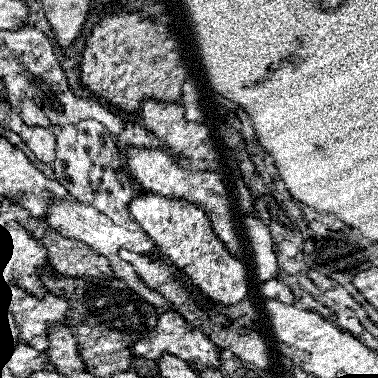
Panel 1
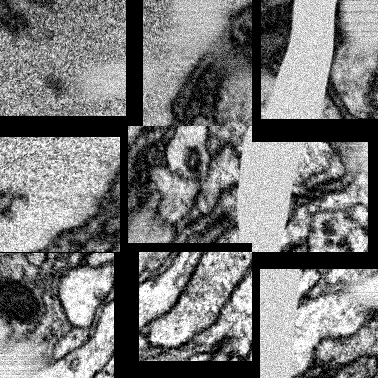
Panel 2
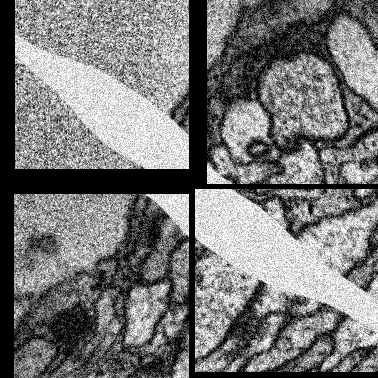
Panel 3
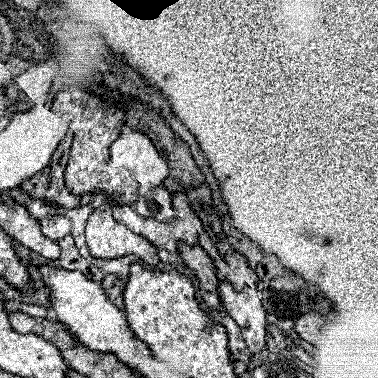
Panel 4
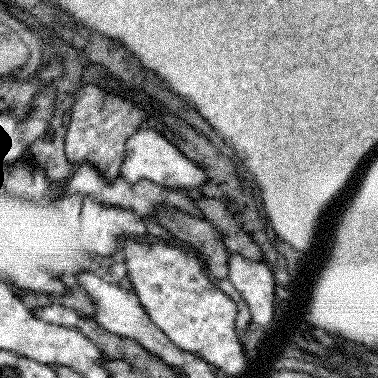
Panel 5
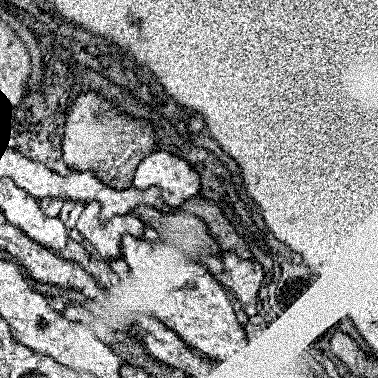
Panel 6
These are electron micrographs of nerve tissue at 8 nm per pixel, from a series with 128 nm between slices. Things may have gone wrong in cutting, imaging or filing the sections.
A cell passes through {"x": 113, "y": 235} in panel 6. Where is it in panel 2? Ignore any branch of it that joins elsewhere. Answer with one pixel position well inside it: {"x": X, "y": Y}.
{"x": 224, "y": 168}

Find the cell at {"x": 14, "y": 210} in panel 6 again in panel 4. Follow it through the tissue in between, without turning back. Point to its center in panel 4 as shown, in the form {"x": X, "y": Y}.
{"x": 17, "y": 219}

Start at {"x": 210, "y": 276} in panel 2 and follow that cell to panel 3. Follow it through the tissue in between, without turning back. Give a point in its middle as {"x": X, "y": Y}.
{"x": 221, "y": 283}

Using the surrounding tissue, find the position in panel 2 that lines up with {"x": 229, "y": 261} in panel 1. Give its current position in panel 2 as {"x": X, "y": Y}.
{"x": 176, "y": 303}

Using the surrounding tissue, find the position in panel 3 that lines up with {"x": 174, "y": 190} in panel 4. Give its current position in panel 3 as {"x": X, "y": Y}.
{"x": 216, "y": 158}

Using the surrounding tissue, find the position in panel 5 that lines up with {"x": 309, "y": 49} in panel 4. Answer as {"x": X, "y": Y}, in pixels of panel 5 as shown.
{"x": 354, "y": 50}

